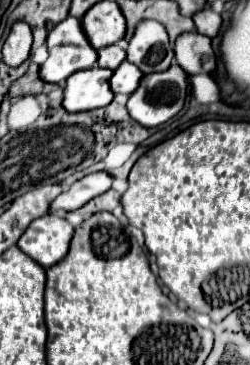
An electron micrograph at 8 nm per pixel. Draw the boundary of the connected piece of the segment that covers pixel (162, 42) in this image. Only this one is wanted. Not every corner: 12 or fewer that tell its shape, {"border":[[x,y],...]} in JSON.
{"border":[[143,19],[127,61],[143,73],[169,69],[173,45],[165,27]]}

